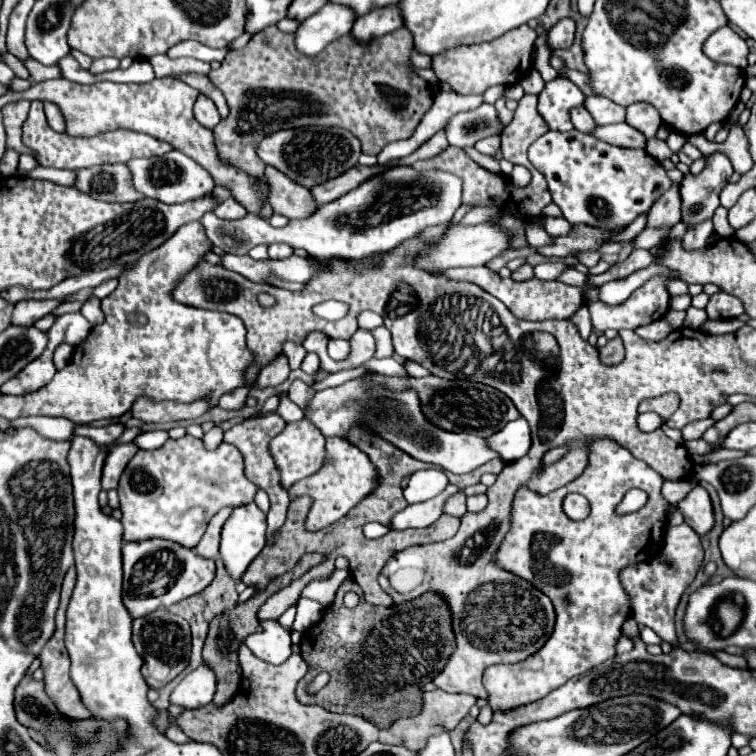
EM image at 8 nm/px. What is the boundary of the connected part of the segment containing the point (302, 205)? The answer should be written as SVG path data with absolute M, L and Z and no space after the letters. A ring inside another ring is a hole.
M266 166L264 180L268 180L268 188L270 188L268 200L276 214L282 214L288 218L306 218L316 210L310 190L292 182L280 170Z

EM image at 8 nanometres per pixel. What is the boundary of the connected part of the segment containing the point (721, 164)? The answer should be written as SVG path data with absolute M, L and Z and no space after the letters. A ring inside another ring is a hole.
M714 152L706 158L706 166L698 176L686 174L680 184L682 196L682 220L698 224L712 218L720 206L718 194L734 174L732 164L724 152Z

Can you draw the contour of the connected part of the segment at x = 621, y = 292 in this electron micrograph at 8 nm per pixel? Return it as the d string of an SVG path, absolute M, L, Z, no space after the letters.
M652 264L650 268L634 272L632 276L624 278L624 280L614 280L614 282L600 288L600 302L608 304L608 306L616 306L616 304L626 302L630 298L630 294L636 288L640 288L654 274L670 274L670 270L664 268L664 266L658 266L658 264Z

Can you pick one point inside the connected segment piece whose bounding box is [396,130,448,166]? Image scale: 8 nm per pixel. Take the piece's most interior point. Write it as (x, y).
(432, 147)

